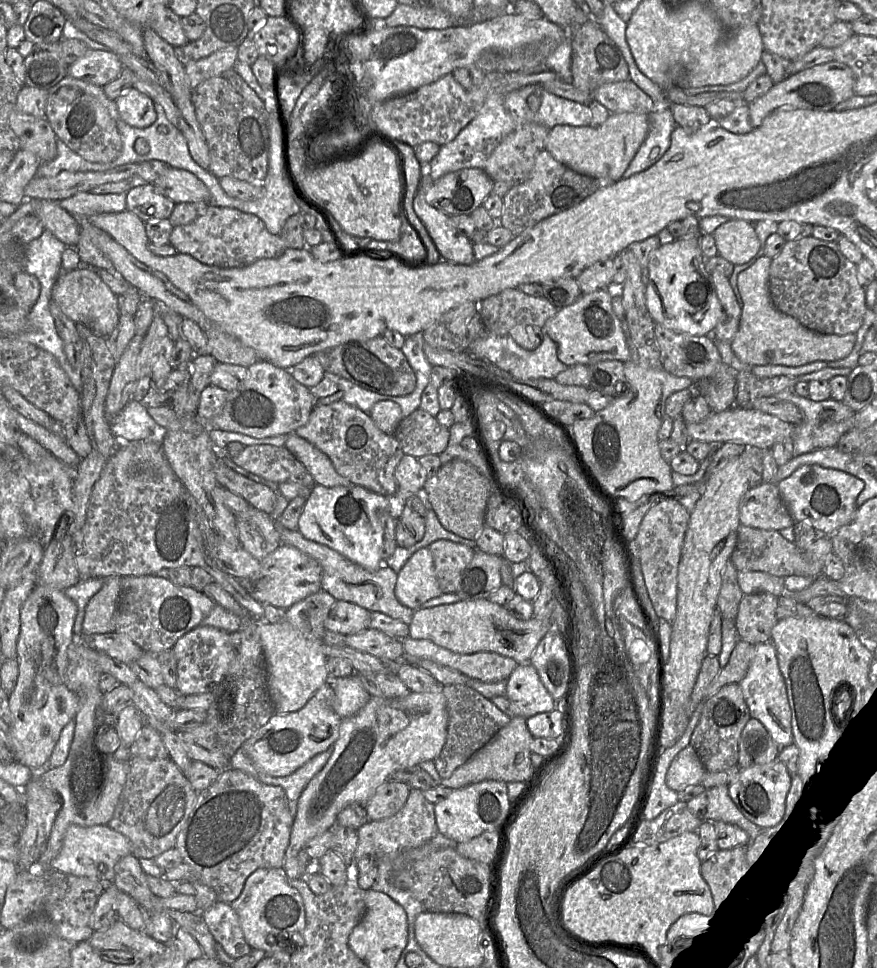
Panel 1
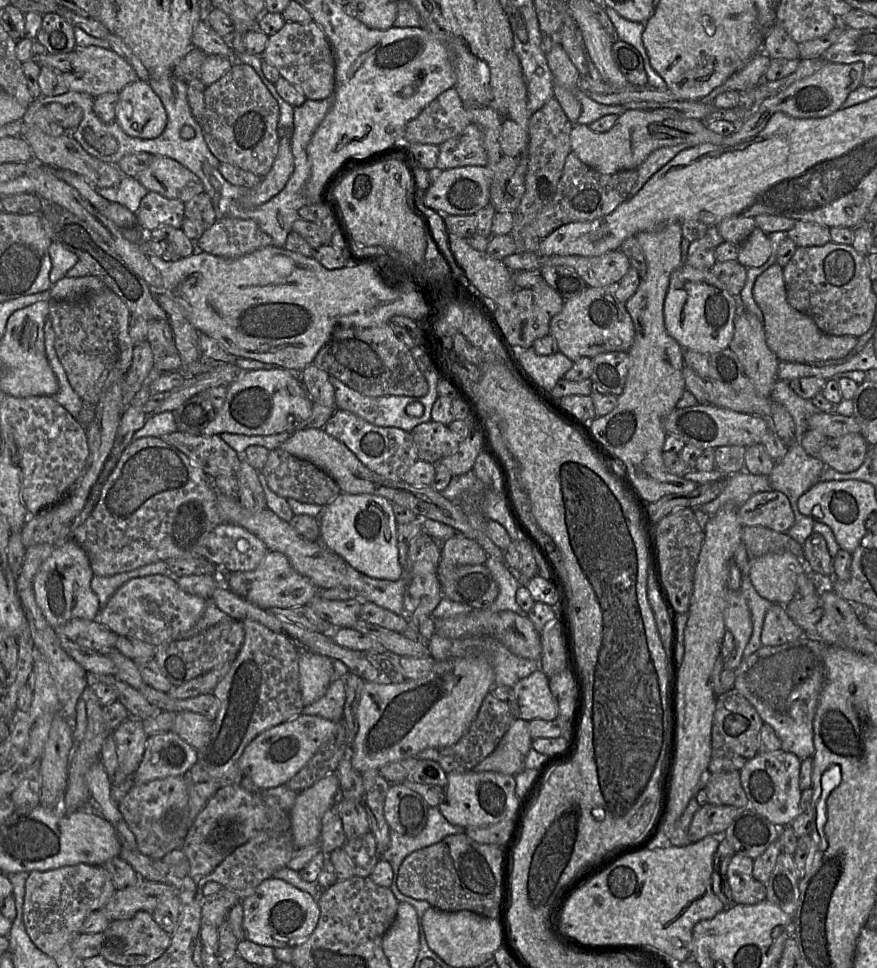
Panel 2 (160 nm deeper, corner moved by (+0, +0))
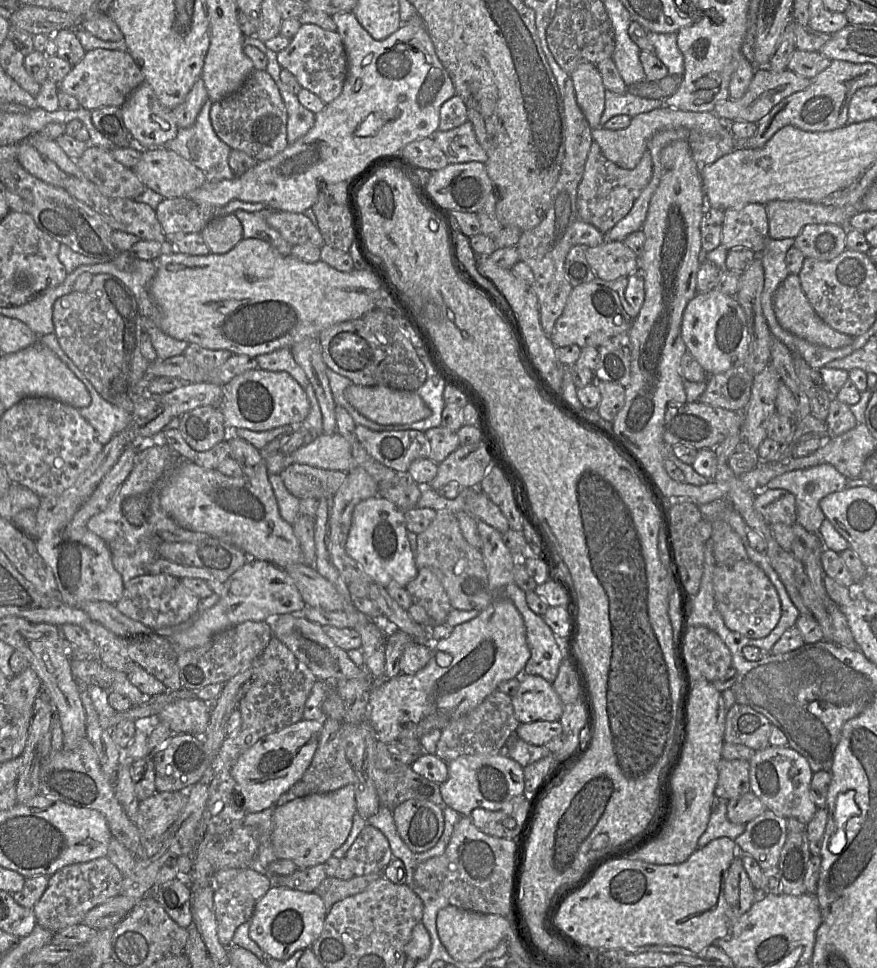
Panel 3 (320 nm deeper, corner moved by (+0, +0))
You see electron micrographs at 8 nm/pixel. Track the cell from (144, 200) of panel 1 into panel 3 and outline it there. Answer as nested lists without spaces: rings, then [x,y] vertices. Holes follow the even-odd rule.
[[[164,198],[155,213],[165,235],[180,232],[200,234],[207,225],[198,205],[188,198]]]

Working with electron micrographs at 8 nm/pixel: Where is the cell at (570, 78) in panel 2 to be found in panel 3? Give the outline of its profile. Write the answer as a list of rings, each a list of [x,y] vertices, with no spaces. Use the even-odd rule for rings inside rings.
[[[591,63],[579,64],[569,78],[573,83],[577,104],[589,126],[592,129],[598,127],[605,107],[606,88],[596,66]]]

